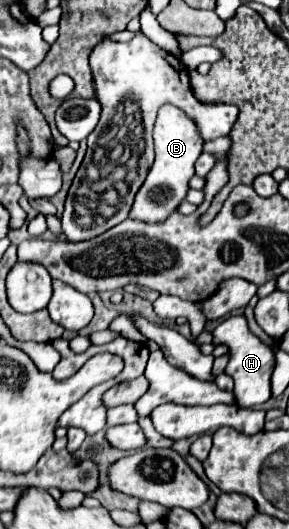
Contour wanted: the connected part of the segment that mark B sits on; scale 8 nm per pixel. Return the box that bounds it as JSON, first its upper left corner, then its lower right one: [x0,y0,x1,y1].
[128,104,204,224]

